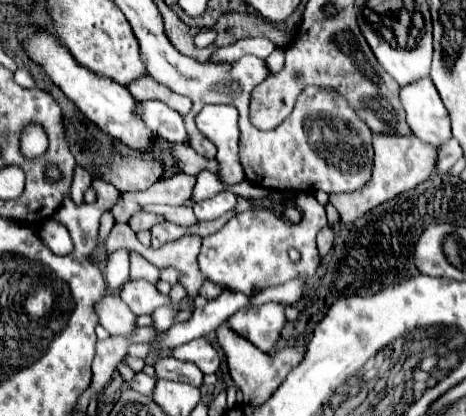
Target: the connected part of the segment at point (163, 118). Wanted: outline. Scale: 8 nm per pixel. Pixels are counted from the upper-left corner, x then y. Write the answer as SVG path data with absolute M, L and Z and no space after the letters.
M142 101L138 113L144 117L144 123L162 139L172 143L188 145L188 131L184 127L184 117L160 101Z

